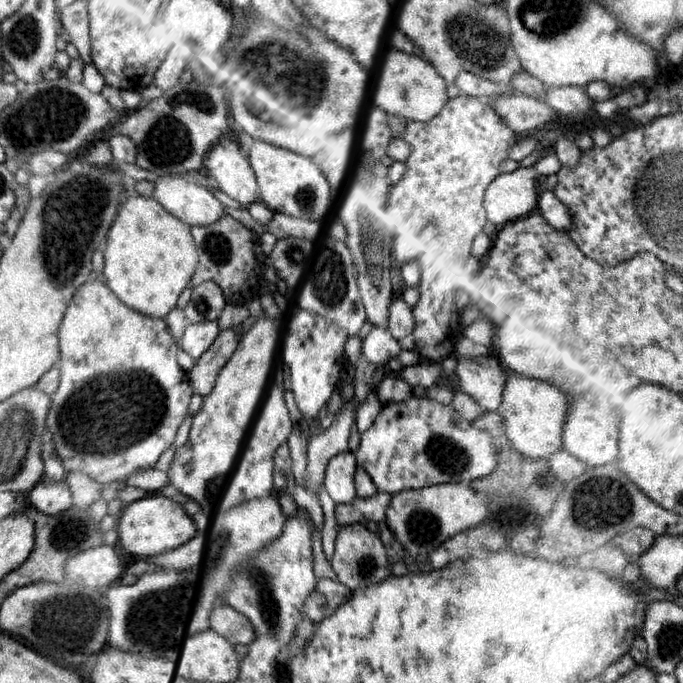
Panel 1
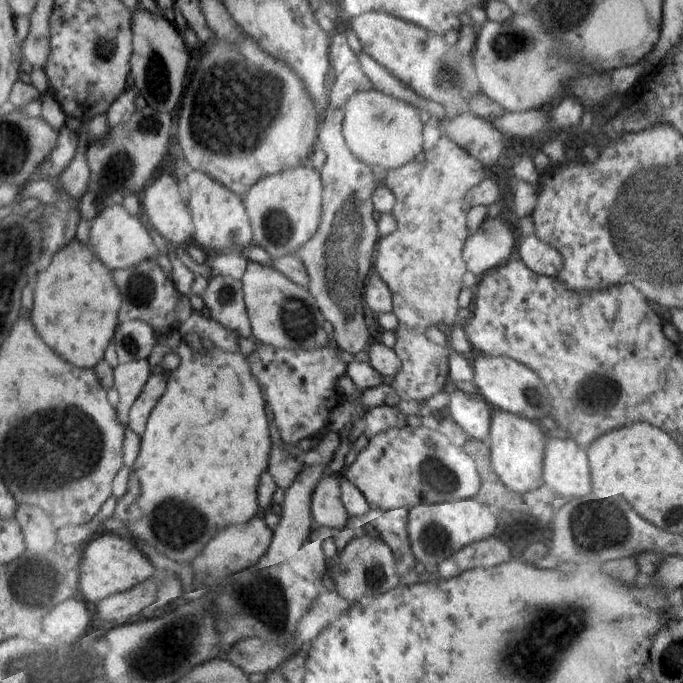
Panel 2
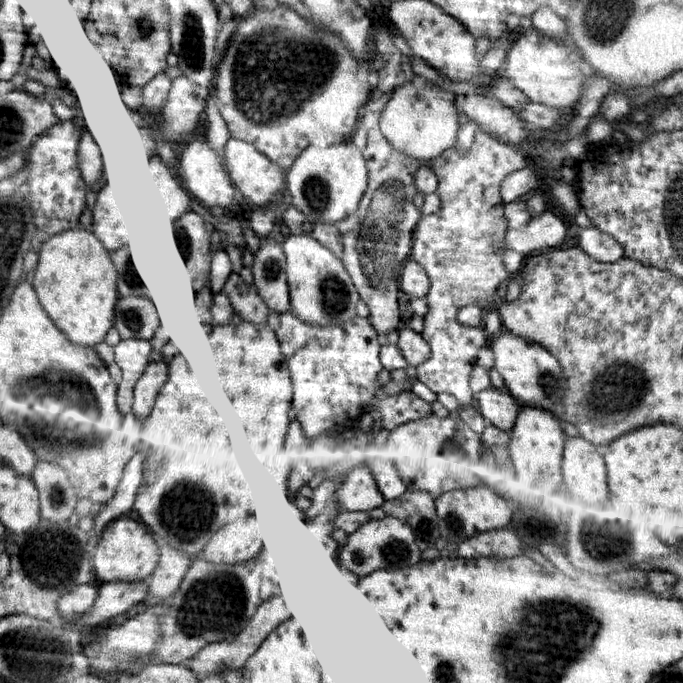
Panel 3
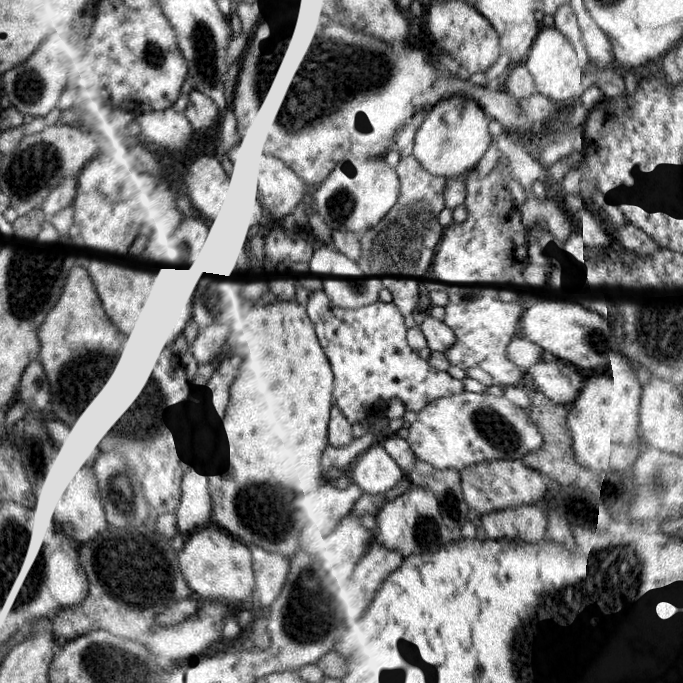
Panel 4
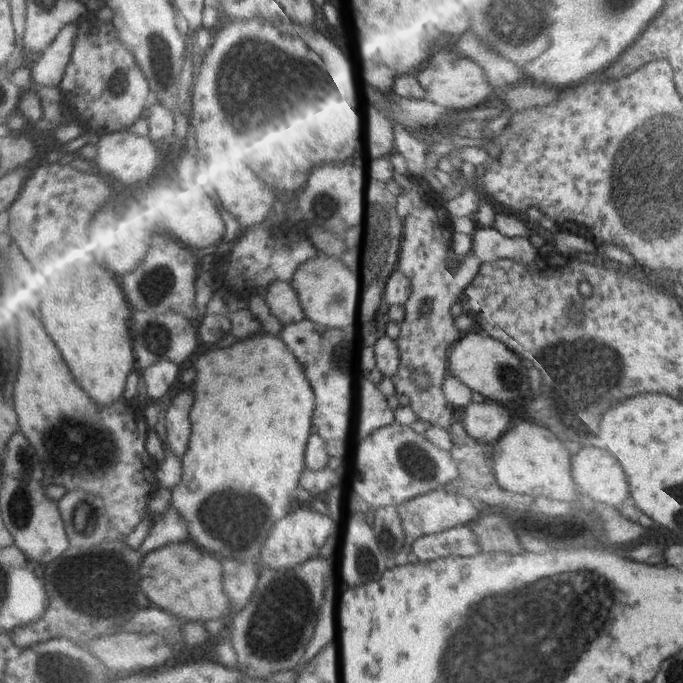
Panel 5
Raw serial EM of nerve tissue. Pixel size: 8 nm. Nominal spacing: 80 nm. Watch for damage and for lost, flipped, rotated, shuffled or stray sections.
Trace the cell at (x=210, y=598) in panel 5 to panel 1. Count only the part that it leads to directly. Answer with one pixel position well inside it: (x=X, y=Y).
(x=153, y=525)

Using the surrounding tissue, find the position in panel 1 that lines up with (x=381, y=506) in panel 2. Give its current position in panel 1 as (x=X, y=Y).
(x=390, y=486)

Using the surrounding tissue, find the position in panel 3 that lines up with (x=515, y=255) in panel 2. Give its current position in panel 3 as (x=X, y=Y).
(x=565, y=240)

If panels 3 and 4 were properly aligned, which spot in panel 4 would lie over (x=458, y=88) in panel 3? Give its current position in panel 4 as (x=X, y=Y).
(x=490, y=92)

